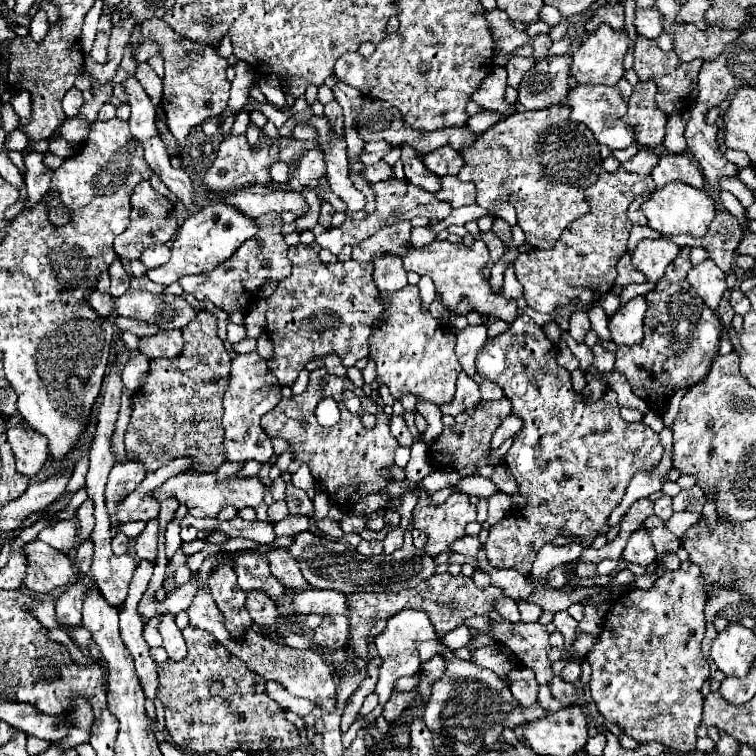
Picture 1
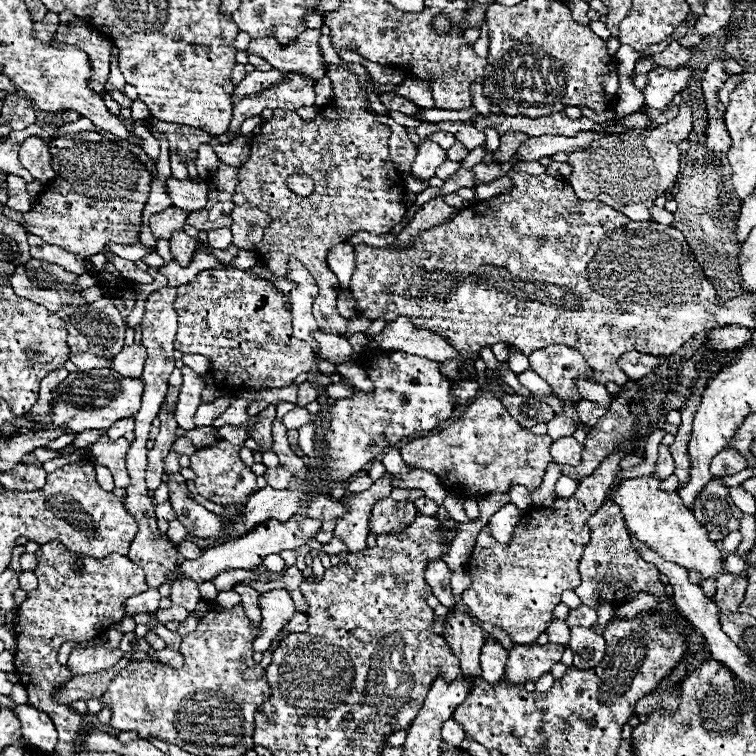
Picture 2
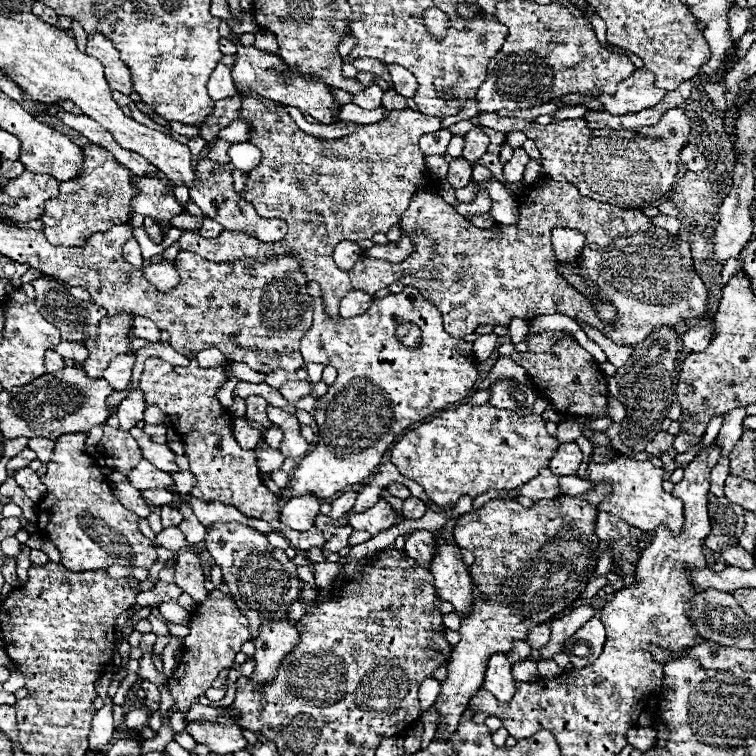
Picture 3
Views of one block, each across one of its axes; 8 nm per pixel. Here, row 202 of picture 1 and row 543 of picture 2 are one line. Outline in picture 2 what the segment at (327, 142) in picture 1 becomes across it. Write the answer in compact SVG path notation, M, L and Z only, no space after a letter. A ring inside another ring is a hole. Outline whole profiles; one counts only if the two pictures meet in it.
M386 472L368 490L356 494L344 494L344 498L340 498L340 502L346 506L346 512L338 516L334 536L342 538L350 552L366 548L366 534L368 534L372 506L374 502L386 498L392 490L394 490L392 474Z

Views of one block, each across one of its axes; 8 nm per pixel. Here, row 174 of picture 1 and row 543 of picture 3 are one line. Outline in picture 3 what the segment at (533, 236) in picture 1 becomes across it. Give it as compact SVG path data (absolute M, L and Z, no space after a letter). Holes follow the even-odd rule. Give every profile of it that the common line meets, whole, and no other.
M596 484L588 492L578 496L560 494L552 500L538 500L532 508L522 508L514 500L492 500L484 504L476 520L472 514L462 514L454 528L454 540L460 548L470 550L476 556L476 562L470 568L474 592L472 592L472 610L460 624L460 642L454 646L448 658L448 678L440 682L440 694L434 702L436 712L440 714L437 727L444 722L446 730L442 736L448 740L456 730L462 712L468 706L468 700L480 690L486 674L486 662L496 652L508 652L514 648L516 640L526 640L530 630L538 622L548 622L556 614L564 612L574 600L580 598L584 586L590 582L596 560L598 560L598 536L594 534L598 518L598 502L610 494L610 484Z

